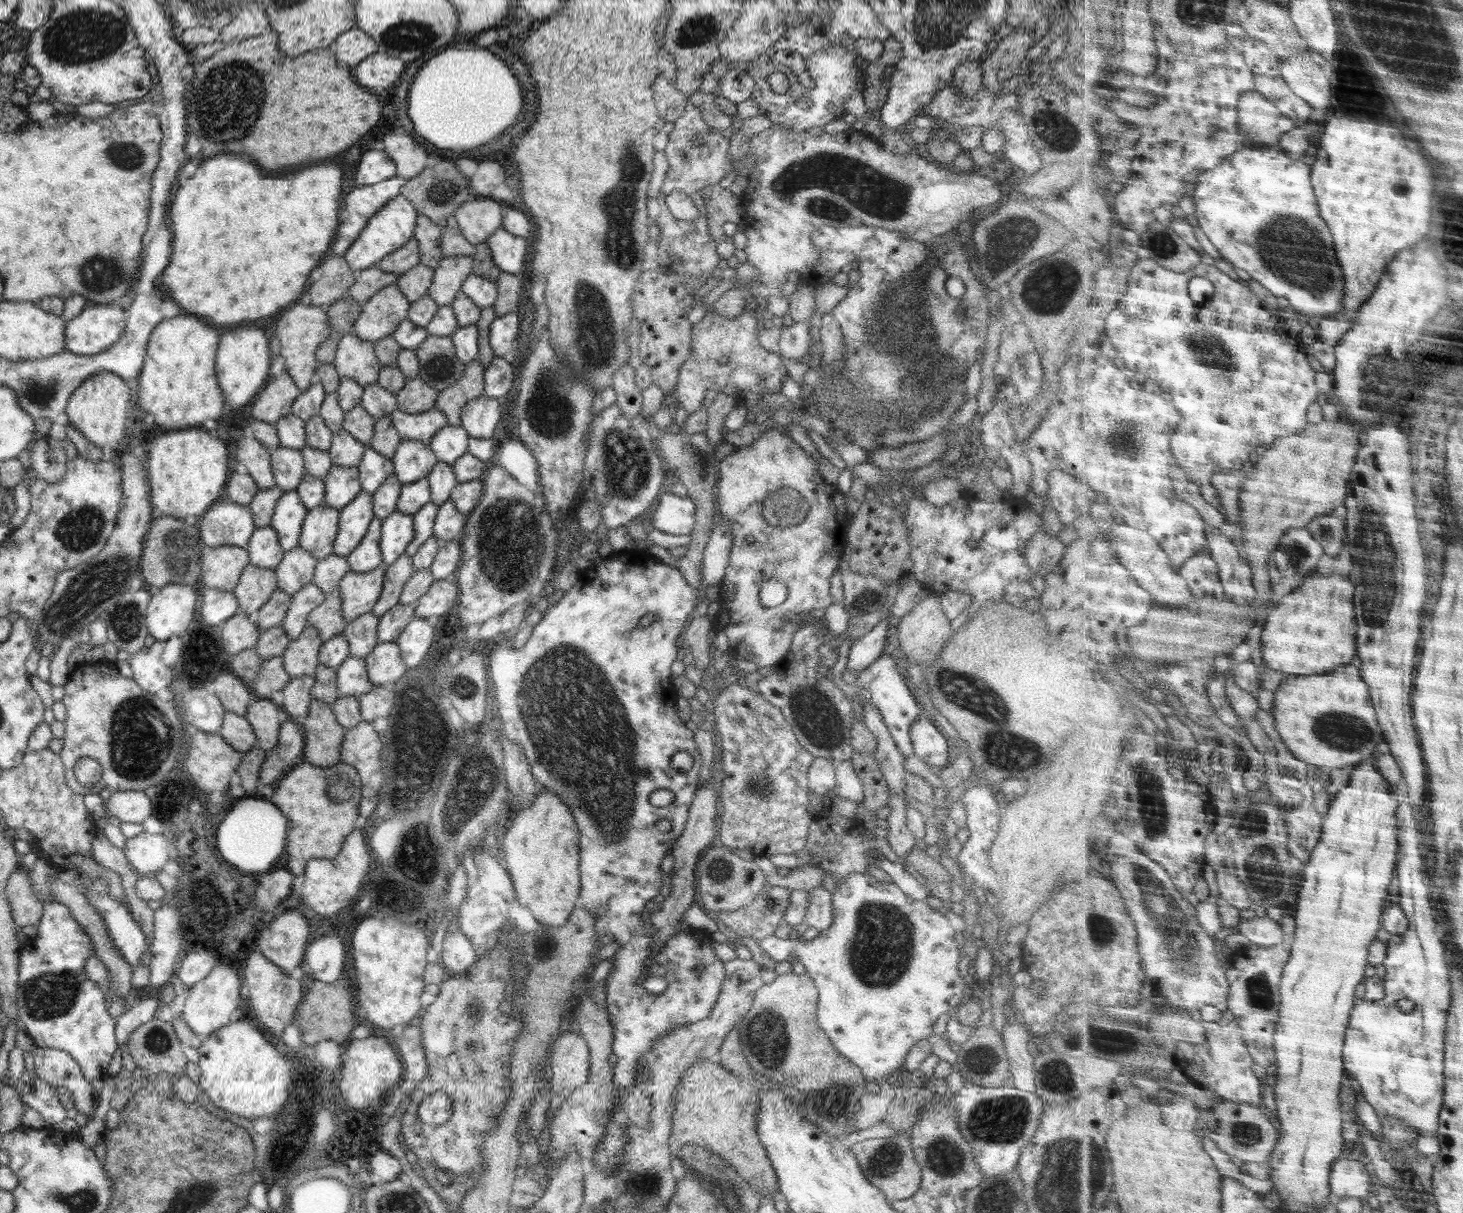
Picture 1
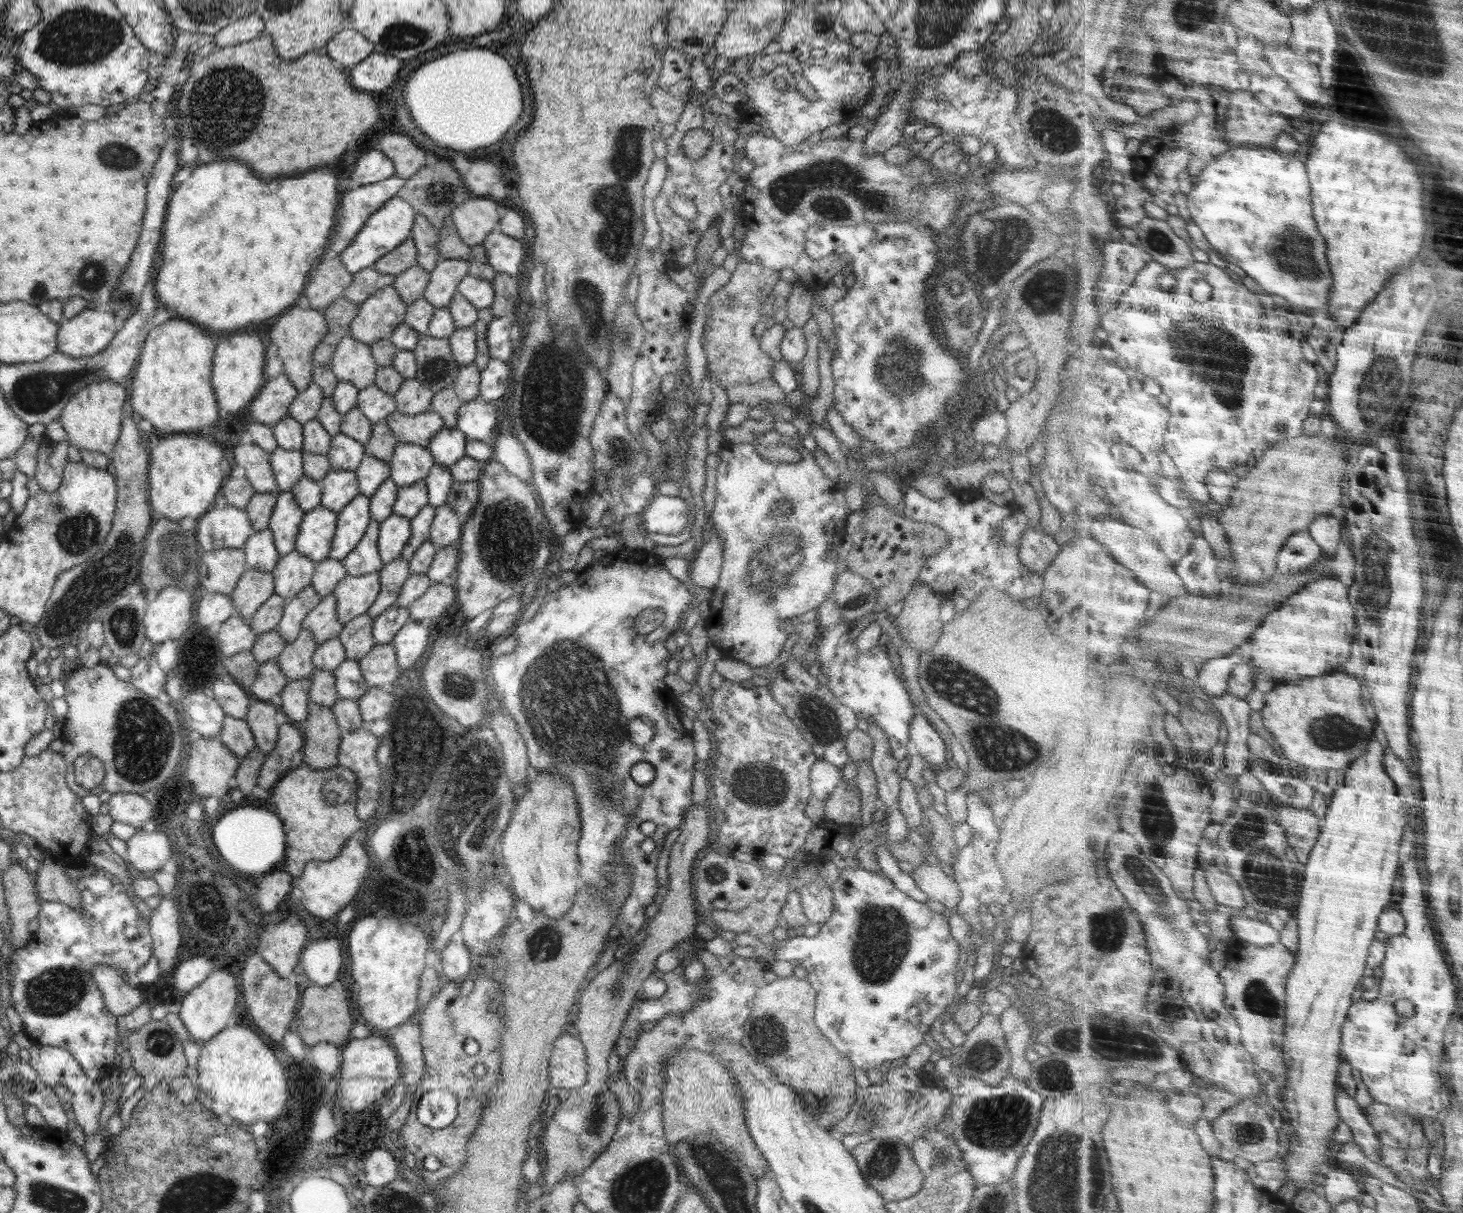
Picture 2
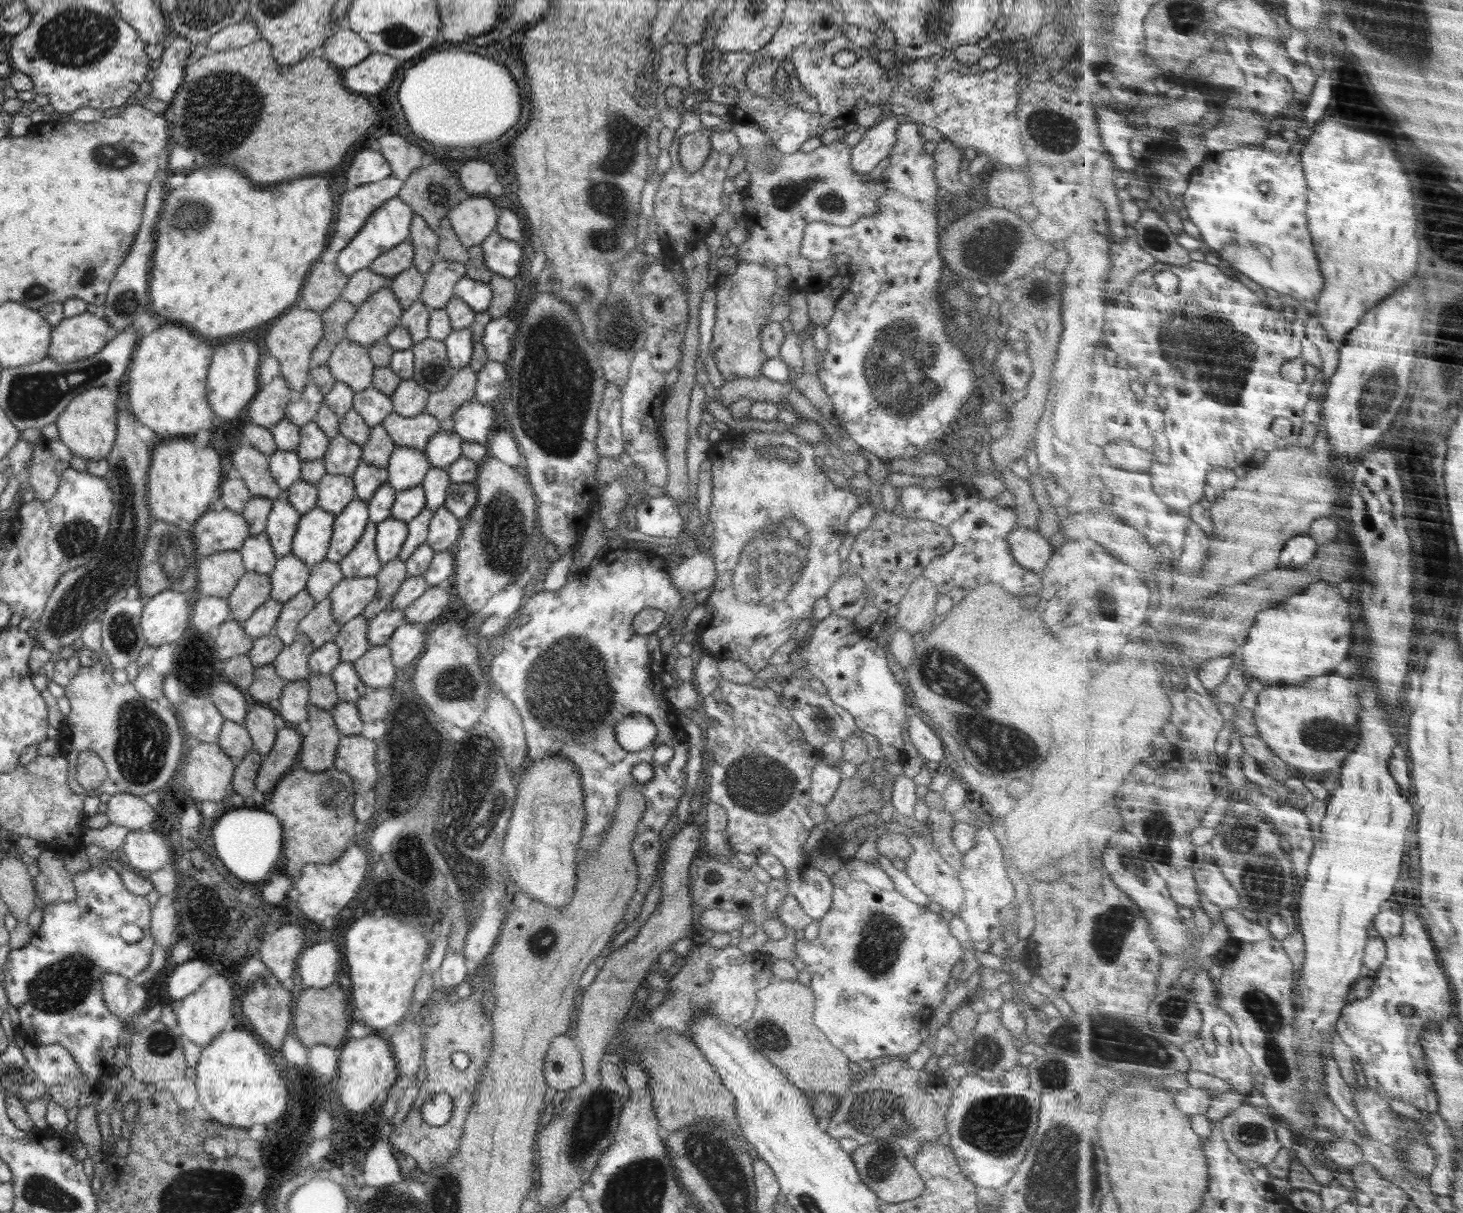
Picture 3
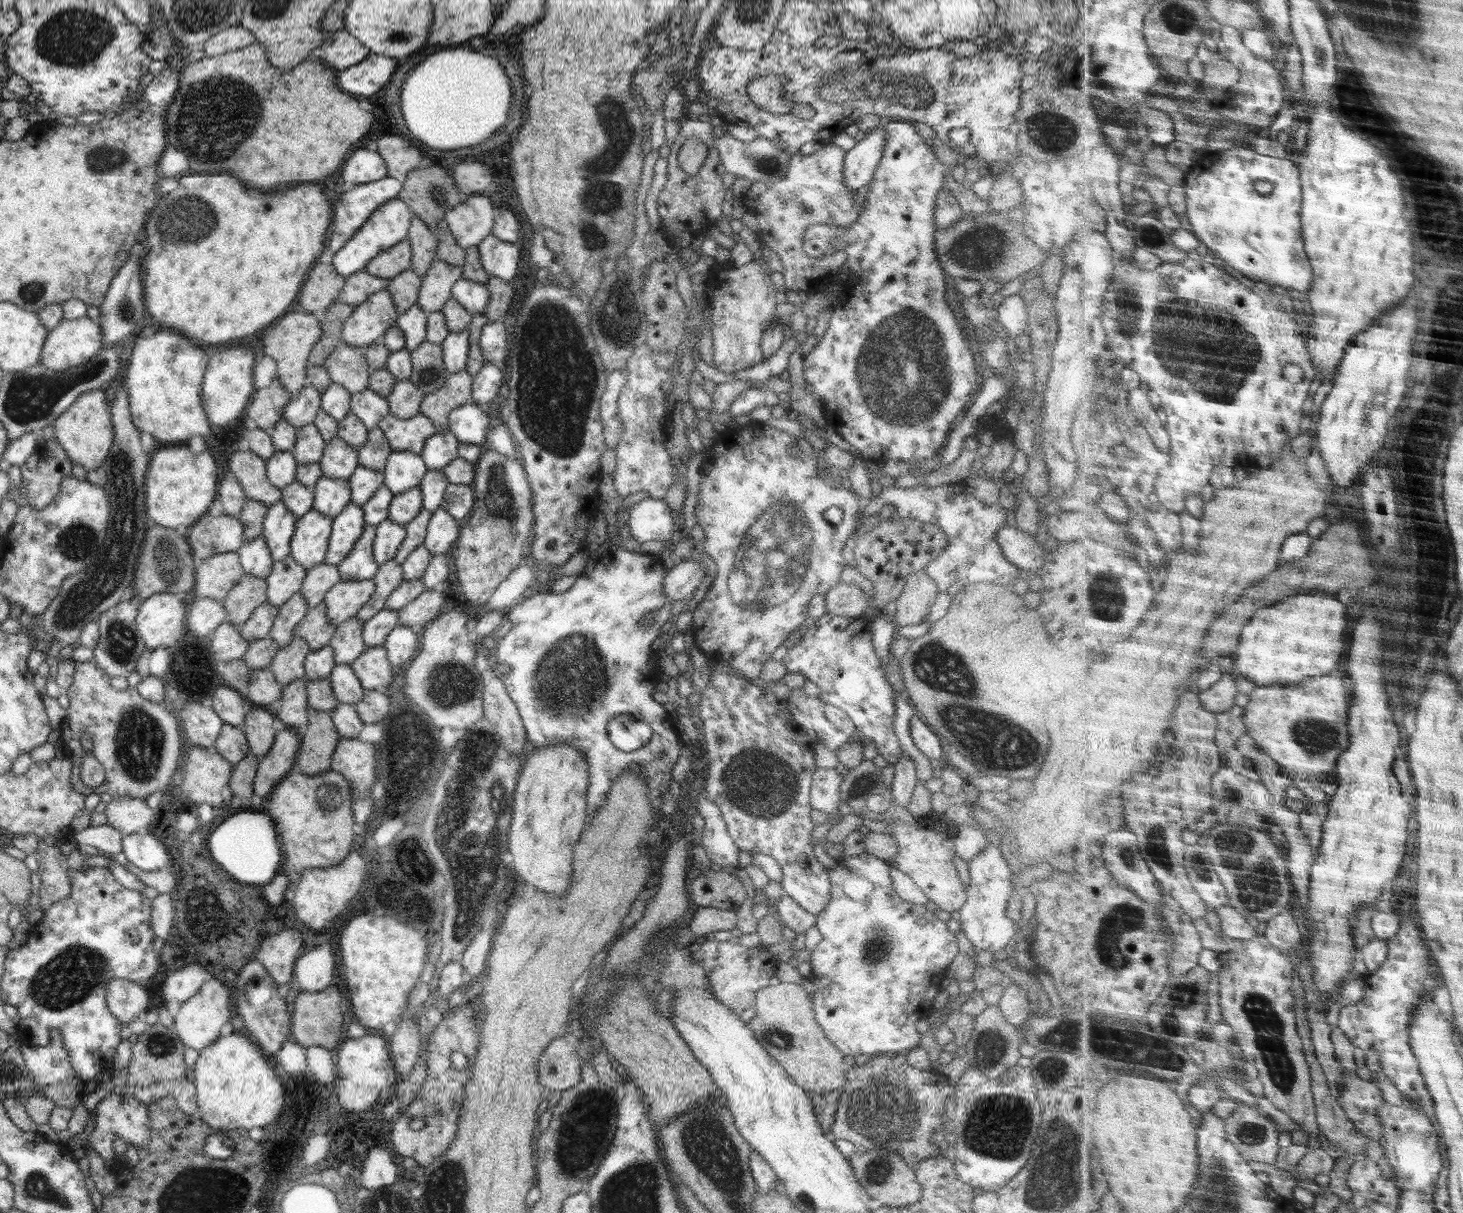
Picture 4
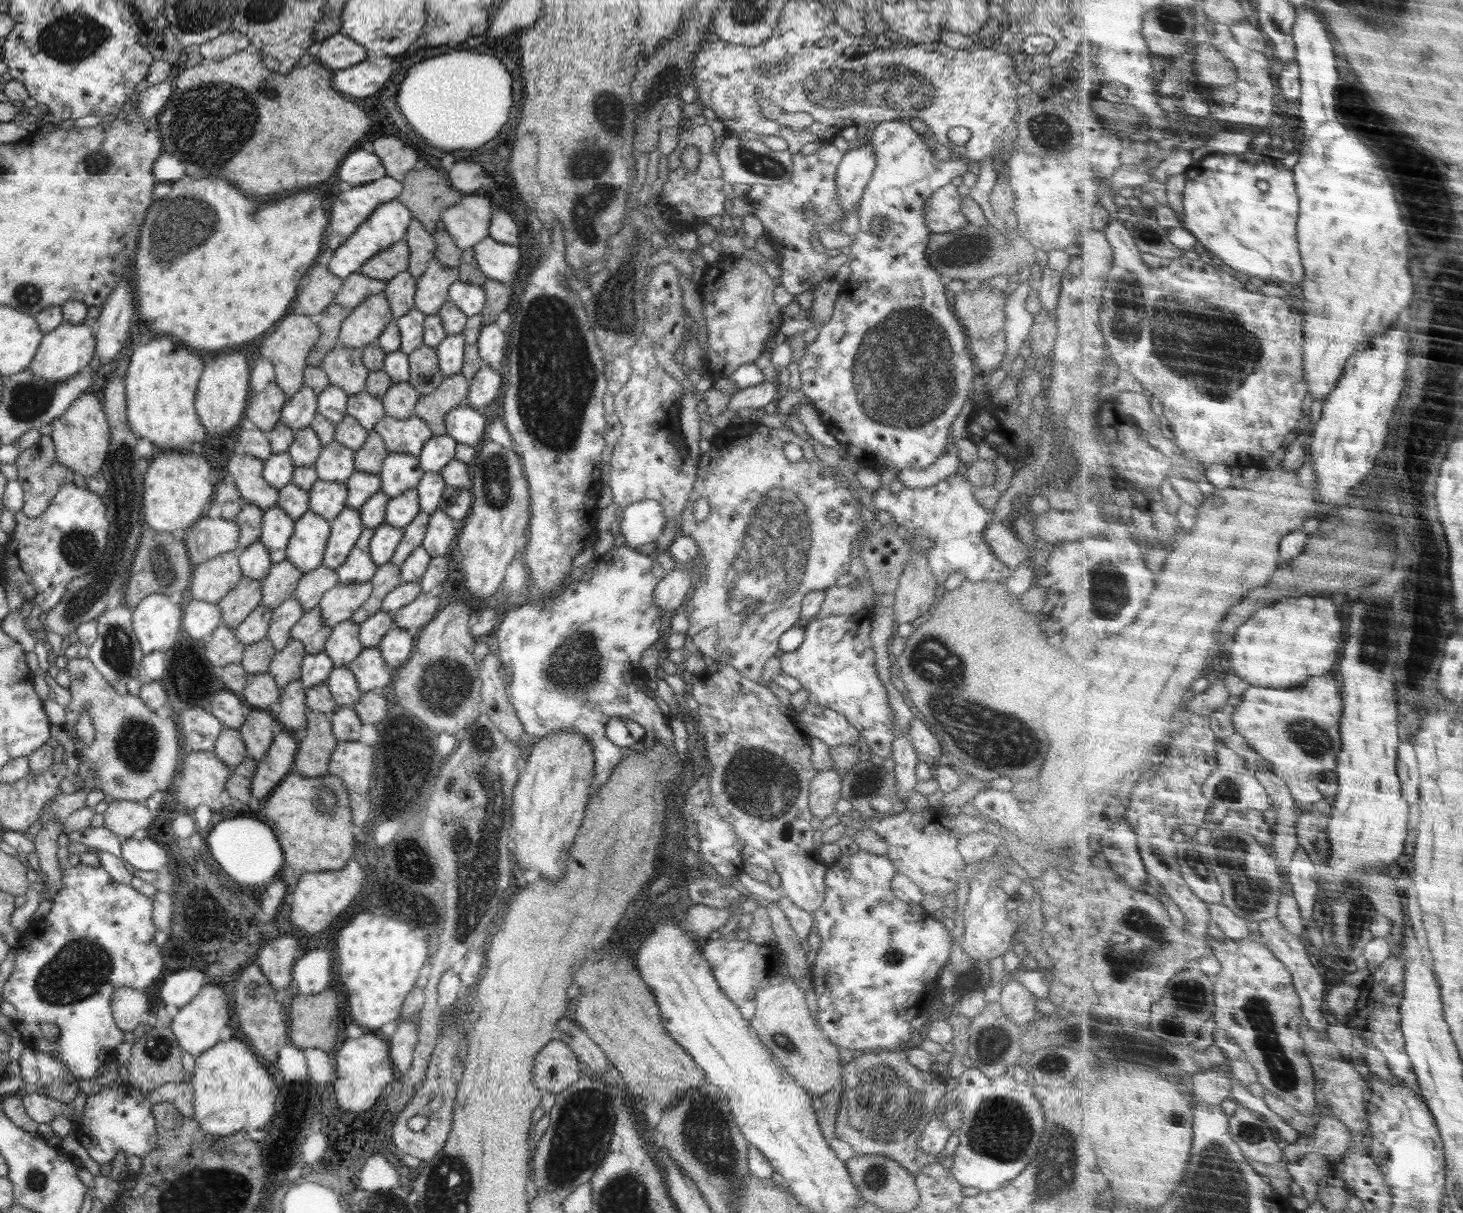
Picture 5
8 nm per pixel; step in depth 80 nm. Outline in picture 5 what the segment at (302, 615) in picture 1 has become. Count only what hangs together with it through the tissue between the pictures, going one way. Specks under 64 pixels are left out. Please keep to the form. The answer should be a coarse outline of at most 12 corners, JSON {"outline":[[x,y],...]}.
{"outline":[[295,597],[273,609],[267,638],[277,651],[288,644],[302,618]]}

